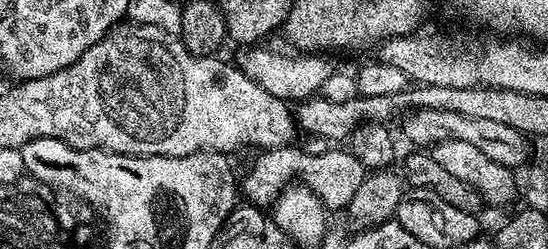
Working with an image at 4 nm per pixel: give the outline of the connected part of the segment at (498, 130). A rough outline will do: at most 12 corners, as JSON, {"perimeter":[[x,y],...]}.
{"perimeter":[[438,108],[399,119],[416,148],[453,138],[518,168],[529,139],[510,124]]}

